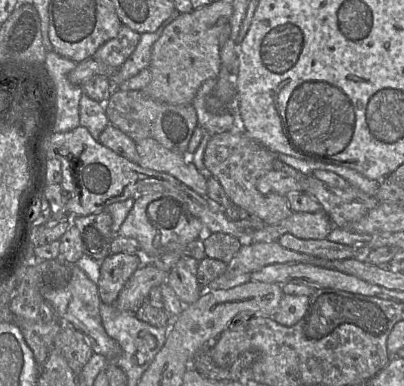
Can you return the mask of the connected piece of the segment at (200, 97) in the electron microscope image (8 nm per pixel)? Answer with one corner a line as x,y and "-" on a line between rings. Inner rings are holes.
214,79
208,80
205,83
203,83
203,85
198,90
192,102
192,106
194,107
196,111
196,115
197,115
197,127
199,126
205,129
206,133
201,141
201,144
199,145
199,148
197,149
194,155
191,155
189,157
188,161
194,161
196,169
205,174
207,174
207,172
204,165
204,151
206,149
209,139
213,135
223,133
223,132
231,132
231,133
245,132
245,129
239,114
239,101
237,99
237,92
236,92
236,98
233,99
233,101
226,107
225,110
218,113
214,113
208,110
207,100
208,100
208,96
211,94
214,88
214,85
215,85

